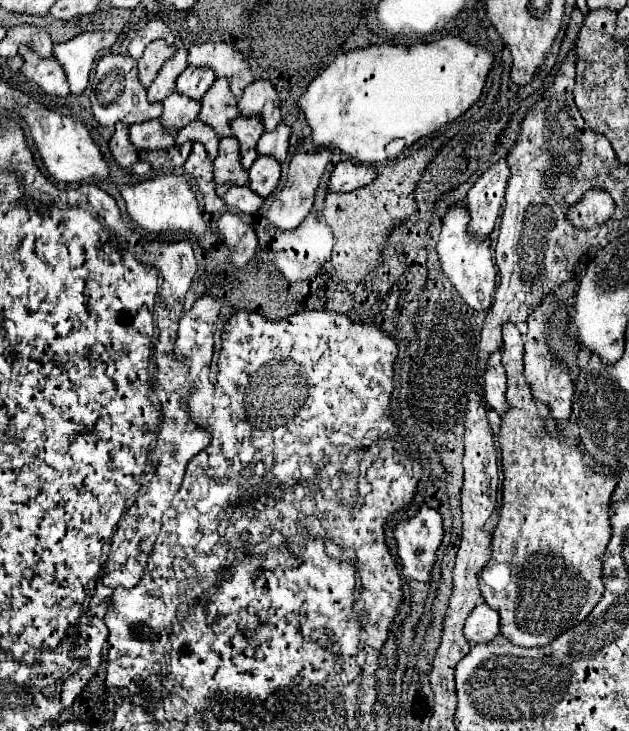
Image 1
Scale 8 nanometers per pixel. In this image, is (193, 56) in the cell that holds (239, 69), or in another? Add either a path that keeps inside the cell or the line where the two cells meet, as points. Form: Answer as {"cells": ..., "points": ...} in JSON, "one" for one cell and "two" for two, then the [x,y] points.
{"cells":"one","points":[[216,60]]}

